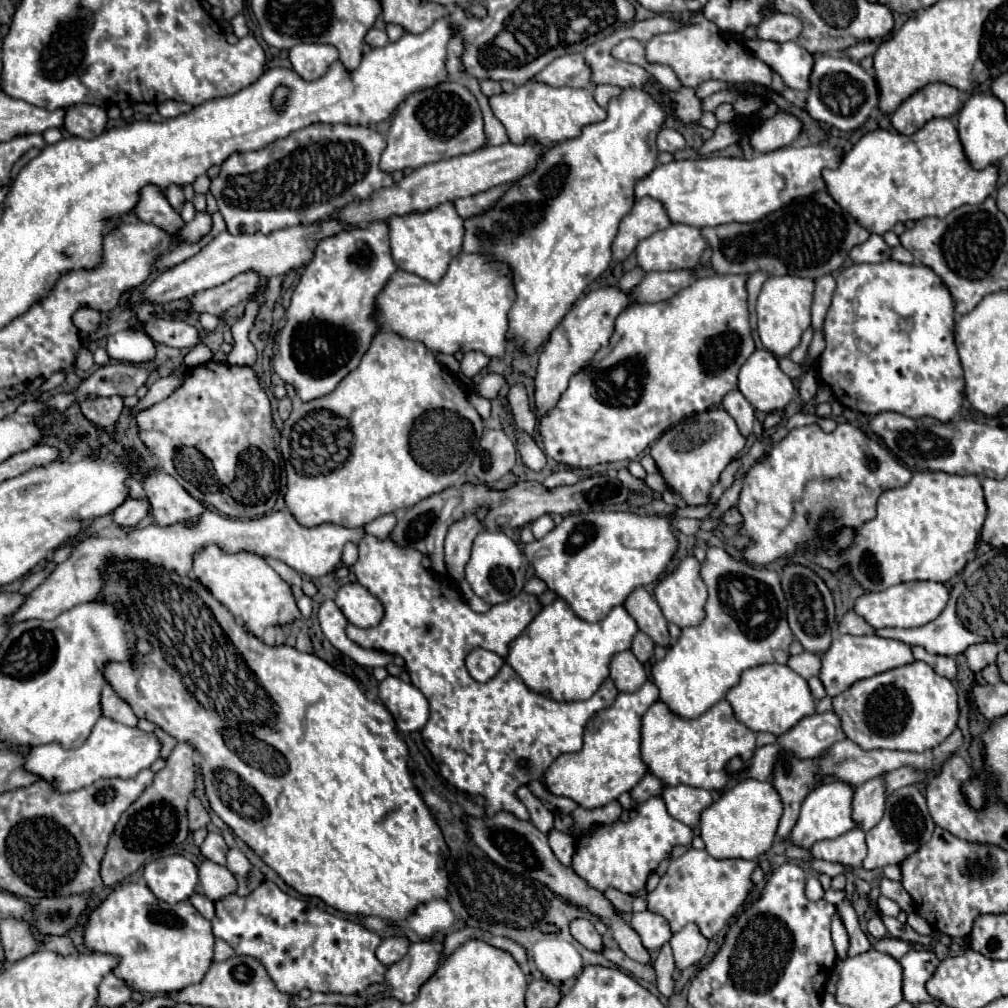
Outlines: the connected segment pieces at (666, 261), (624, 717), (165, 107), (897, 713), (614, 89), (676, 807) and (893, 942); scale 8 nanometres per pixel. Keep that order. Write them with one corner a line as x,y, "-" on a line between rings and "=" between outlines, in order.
670,224
638,242
636,258
640,268
646,272
692,268
704,248
706,242
698,228
688,224
=
646,682
636,692
620,692
608,708
596,712
588,720
582,750
576,754
562,754
550,764
544,772
546,790
554,796
566,796
586,810
602,808
620,794
630,792
646,774
646,766
640,760
640,720
656,700
658,688
654,682
=
168,100
168,102
158,104
158,112
160,112
164,118
176,118
178,114
186,114
186,112
190,112
190,110
192,110
192,106
186,104
186,102
=
910,662
898,668
892,668
888,672
876,674
872,678
860,680
852,684
848,690
838,694
834,698
834,712
842,720
844,734
854,740
864,750
874,748
886,748
886,750
908,750
908,752
924,752
934,746
938,746
954,728
958,722
958,694
956,686
948,680
936,674
926,662
=
600,84
600,86
596,86
596,90
594,90
594,98
596,98
596,102
598,102
602,108
606,108
608,102
610,102
612,98
618,98
620,92
622,92
622,90
620,90
618,86
=
674,786
666,788
660,798
664,800
668,814
686,826
694,828
700,820
700,812
712,804
712,792
694,786
=
890,936
880,938
880,940
876,942
876,946
874,946
874,950
882,952
882,954
890,954
890,956
894,956
894,958
904,956
910,948
912,948
910,942
904,942
904,940
898,940
898,938
890,938

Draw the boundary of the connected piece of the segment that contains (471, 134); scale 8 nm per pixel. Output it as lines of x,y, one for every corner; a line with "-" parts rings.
456,80
440,82
434,88
418,90
396,108
390,130
386,134
386,148
380,156
380,170
394,174
404,168
420,168
424,164
452,158
458,154
480,150
488,144
484,132
482,110
476,98

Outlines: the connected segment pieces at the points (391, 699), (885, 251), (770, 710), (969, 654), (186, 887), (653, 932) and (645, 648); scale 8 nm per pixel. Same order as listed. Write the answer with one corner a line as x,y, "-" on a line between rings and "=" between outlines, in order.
388,676
380,682
380,700
394,716
398,730
422,730
428,720
428,702
424,694
396,676
=
872,234
864,244
854,246
854,250
850,252
850,258
854,264
862,264
862,262
884,262
890,258
890,246
878,236
=
762,664
746,670
738,686
732,686
728,690
726,700
730,702
738,722
742,722
752,732
770,732
774,736
786,734
804,716
816,712
816,700
810,694
806,680
784,664
=
982,642
966,650
966,660
972,672
980,672
984,666
996,662
996,654
998,654
998,646
994,642
=
176,854
146,864
144,880
158,900
176,904
188,900
194,894
198,884
198,870
188,858
=
648,910
646,912
634,912
630,926
638,932
646,950
656,950
672,938
668,922
662,916
652,914
=
638,632
638,634
634,636
634,642
632,642
632,648
630,648
630,650
634,652
634,656
636,656
640,662
648,662
648,660
654,656
654,642
652,642
652,638
650,638
648,634

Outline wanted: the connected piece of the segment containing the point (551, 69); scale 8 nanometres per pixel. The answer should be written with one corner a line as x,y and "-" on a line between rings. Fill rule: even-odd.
582,52
564,54
552,60
542,72
534,76
538,82
548,86
572,86
572,88
592,88
590,86
590,66
582,58

